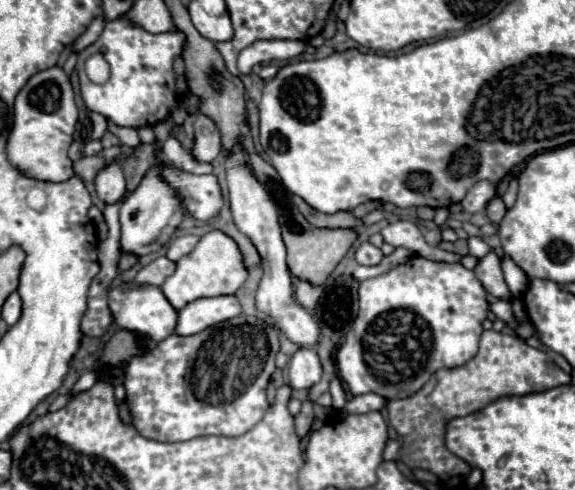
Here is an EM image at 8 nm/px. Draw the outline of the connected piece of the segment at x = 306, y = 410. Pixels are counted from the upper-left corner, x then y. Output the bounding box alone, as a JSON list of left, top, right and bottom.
[295,400,315,438]

